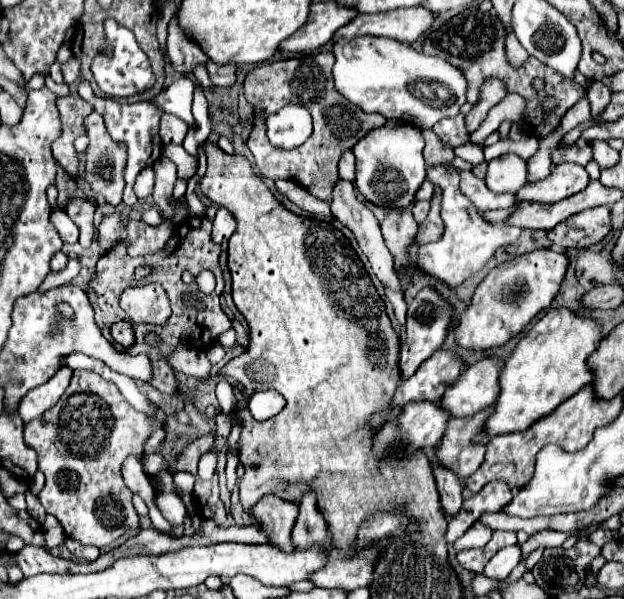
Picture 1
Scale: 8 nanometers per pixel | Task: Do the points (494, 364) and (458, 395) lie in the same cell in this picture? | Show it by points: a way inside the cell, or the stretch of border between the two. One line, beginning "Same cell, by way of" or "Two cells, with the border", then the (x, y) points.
Same cell, by way of (476, 377)

